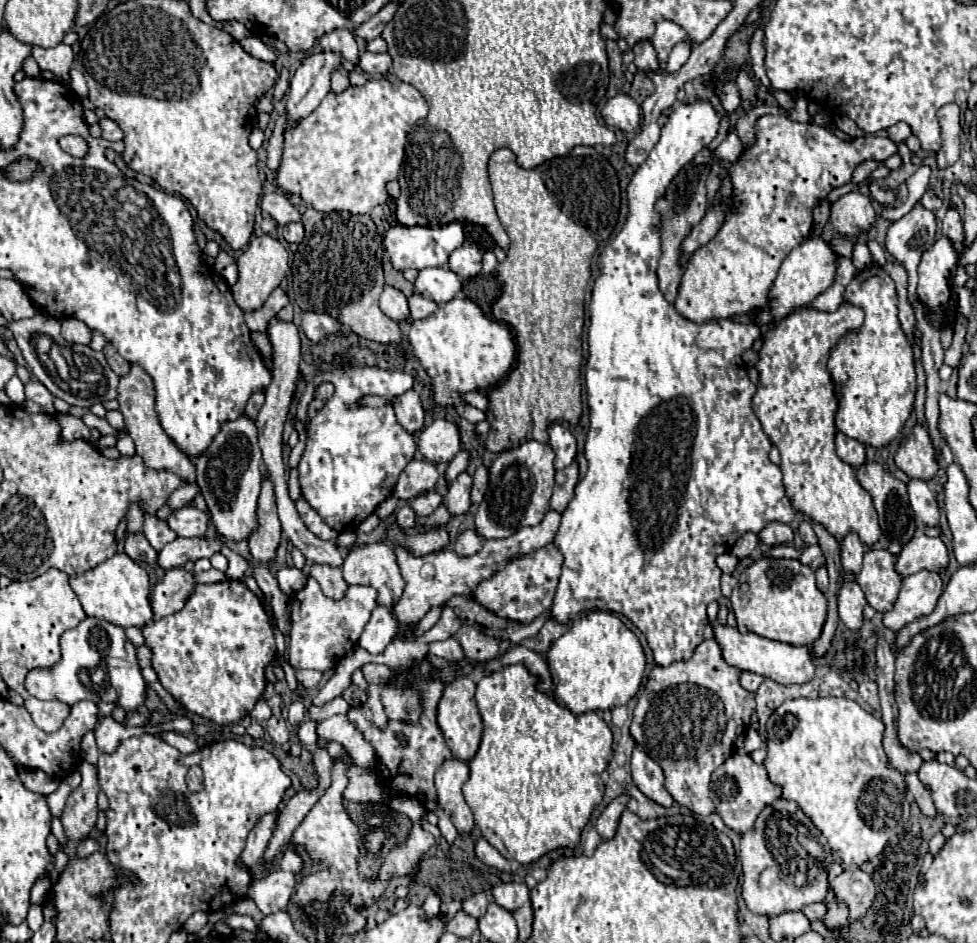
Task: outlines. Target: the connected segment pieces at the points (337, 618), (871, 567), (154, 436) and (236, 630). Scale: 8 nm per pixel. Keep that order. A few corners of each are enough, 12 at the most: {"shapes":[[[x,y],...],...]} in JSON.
{"shapes":[[[308,577],[292,597],[288,663],[332,669],[352,651],[376,589],[342,599]],[[868,551],[854,579],[880,613],[894,607],[902,585],[896,555]],[[142,367],[120,377],[118,403],[150,469],[192,483],[194,465],[164,433]],[[242,581],[142,633],[186,711],[240,723],[276,641]]]}

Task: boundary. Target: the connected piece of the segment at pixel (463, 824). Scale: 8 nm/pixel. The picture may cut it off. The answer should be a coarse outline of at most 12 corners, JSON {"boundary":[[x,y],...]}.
{"boundary":[[444,761],[436,773],[438,803],[462,837],[474,829],[462,785],[468,763]]}

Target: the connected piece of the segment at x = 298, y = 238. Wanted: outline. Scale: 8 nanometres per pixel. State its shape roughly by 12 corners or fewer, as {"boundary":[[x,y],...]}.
{"boundary":[[290,223],[282,235],[288,243],[302,243],[302,223]]}

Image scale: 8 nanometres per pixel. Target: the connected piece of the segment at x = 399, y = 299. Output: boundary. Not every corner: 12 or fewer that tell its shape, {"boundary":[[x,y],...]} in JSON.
{"boundary":[[384,287],[380,309],[394,319],[410,321],[408,297]]}

